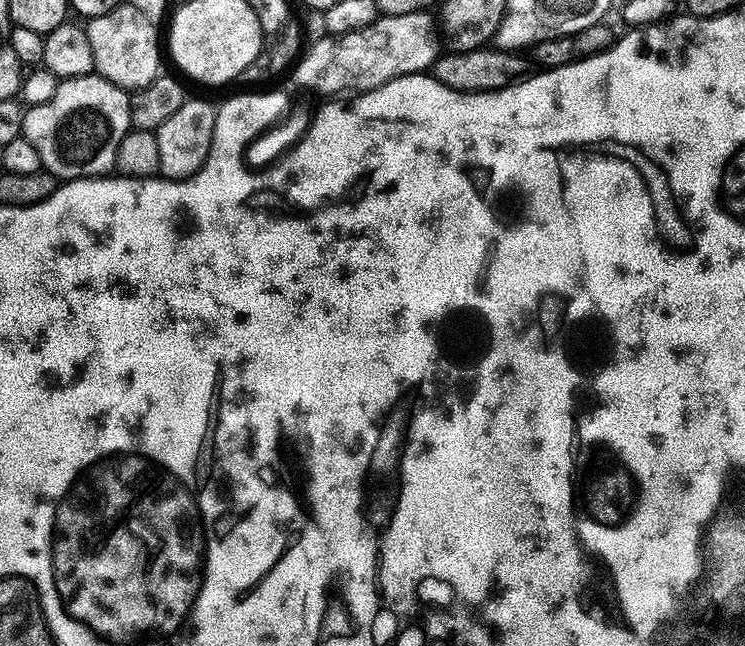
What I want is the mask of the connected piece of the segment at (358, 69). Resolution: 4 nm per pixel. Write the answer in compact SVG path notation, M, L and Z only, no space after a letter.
M431 11L411 12L410 14L394 14L393 16L379 15L376 21L370 26L366 26L362 30L354 30L350 34L342 34L334 36L331 34L321 35L321 40L316 40L312 45L303 49L302 55L297 59L296 63L290 69L290 77L292 76L292 84L296 88L305 88L308 92L321 92L324 98L336 98L341 94L359 94L361 92L369 92L378 86L382 86L386 82L390 82L394 78L402 78L406 74L414 74L415 72L428 72L435 65L438 59L438 51L436 52L436 40L438 44L438 36L434 31L434 16Z

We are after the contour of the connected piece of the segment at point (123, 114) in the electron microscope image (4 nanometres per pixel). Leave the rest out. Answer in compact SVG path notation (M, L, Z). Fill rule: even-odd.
M98 74L61 80L50 102L31 105L24 112L24 120L20 124L26 142L38 150L43 171L54 173L64 182L109 175L116 166L118 146L131 128L132 106L129 93Z

